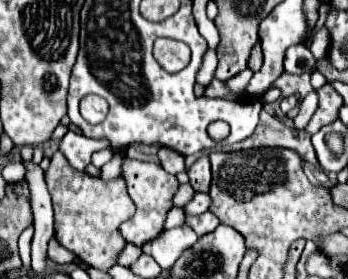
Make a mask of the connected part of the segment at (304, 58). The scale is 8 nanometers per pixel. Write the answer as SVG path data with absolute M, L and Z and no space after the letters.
M291 46L285 56L285 72L289 74L305 74L317 68L317 60L307 46Z

